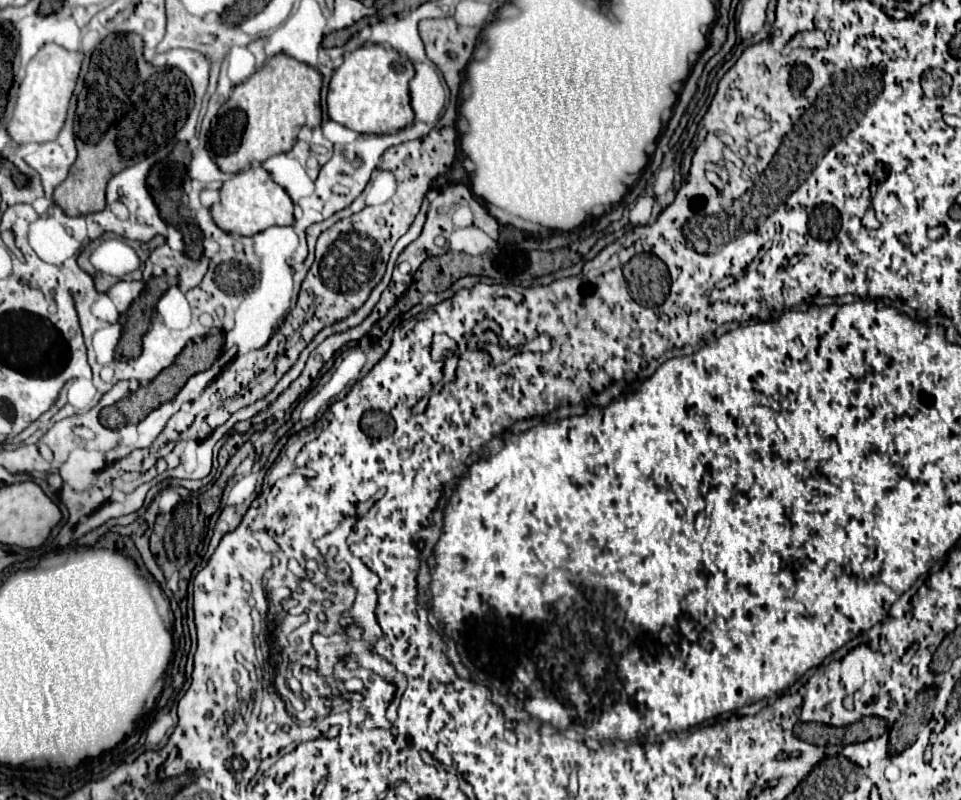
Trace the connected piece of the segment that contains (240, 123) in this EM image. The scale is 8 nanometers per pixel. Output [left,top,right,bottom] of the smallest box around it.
[210,54,322,172]

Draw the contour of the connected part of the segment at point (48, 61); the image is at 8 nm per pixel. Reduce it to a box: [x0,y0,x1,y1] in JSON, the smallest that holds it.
[8,44,82,144]

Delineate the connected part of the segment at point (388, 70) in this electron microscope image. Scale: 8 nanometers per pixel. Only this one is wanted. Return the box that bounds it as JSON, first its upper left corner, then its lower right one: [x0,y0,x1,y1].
[328,46,414,134]

